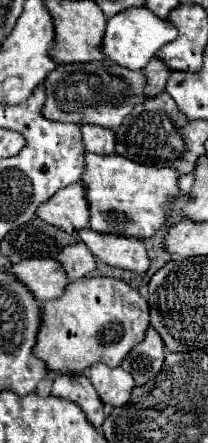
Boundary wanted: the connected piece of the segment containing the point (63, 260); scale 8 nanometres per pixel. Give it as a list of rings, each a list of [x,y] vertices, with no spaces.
[[[77,241],[75,245],[67,245],[67,249],[63,249],[63,253],[59,253],[57,261],[65,267],[65,271],[67,271],[71,281],[81,279],[89,271],[97,269],[95,257],[87,249],[87,245],[83,245],[83,241]]]

